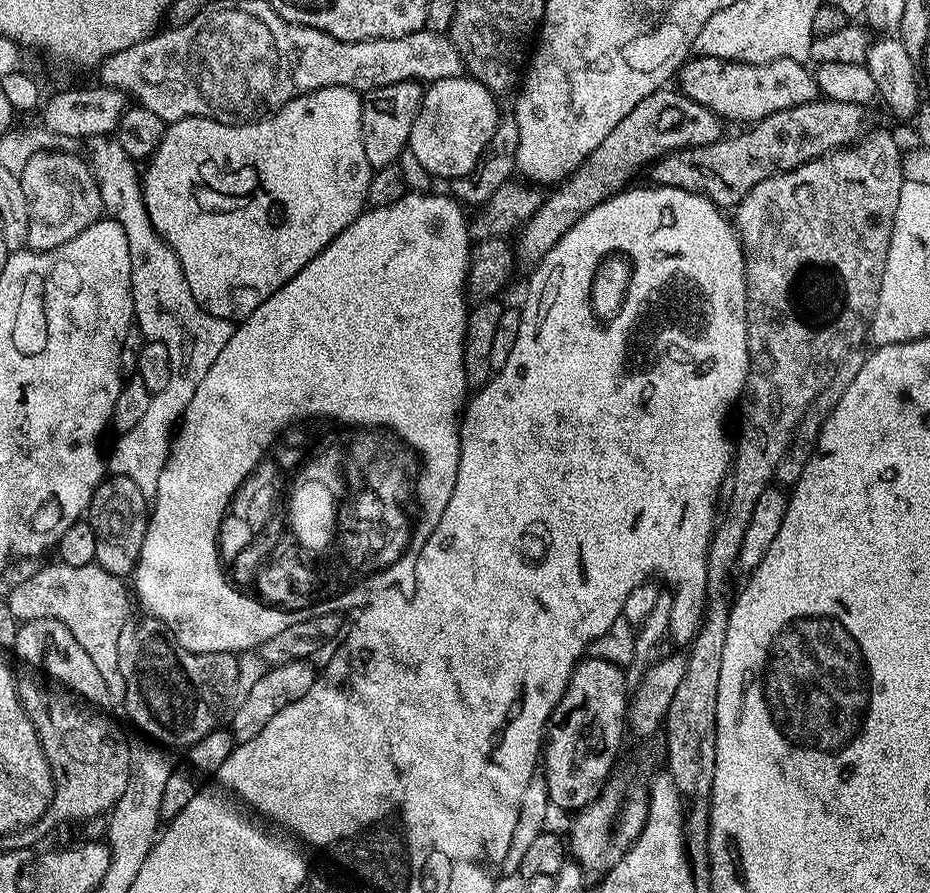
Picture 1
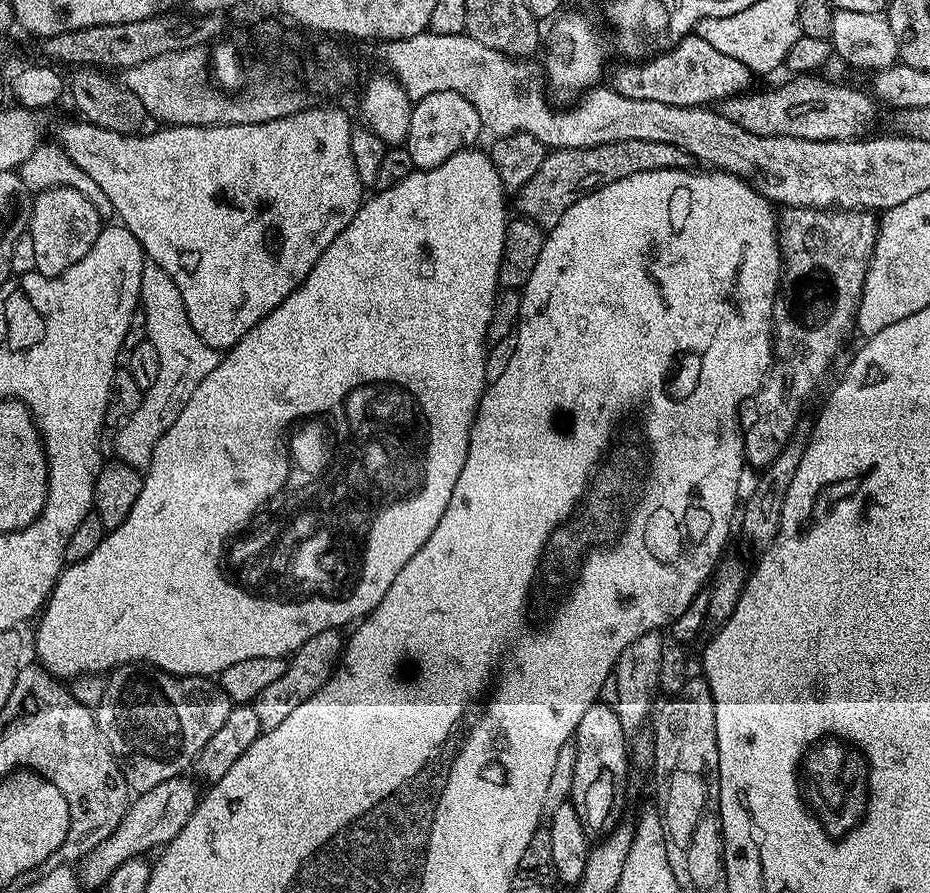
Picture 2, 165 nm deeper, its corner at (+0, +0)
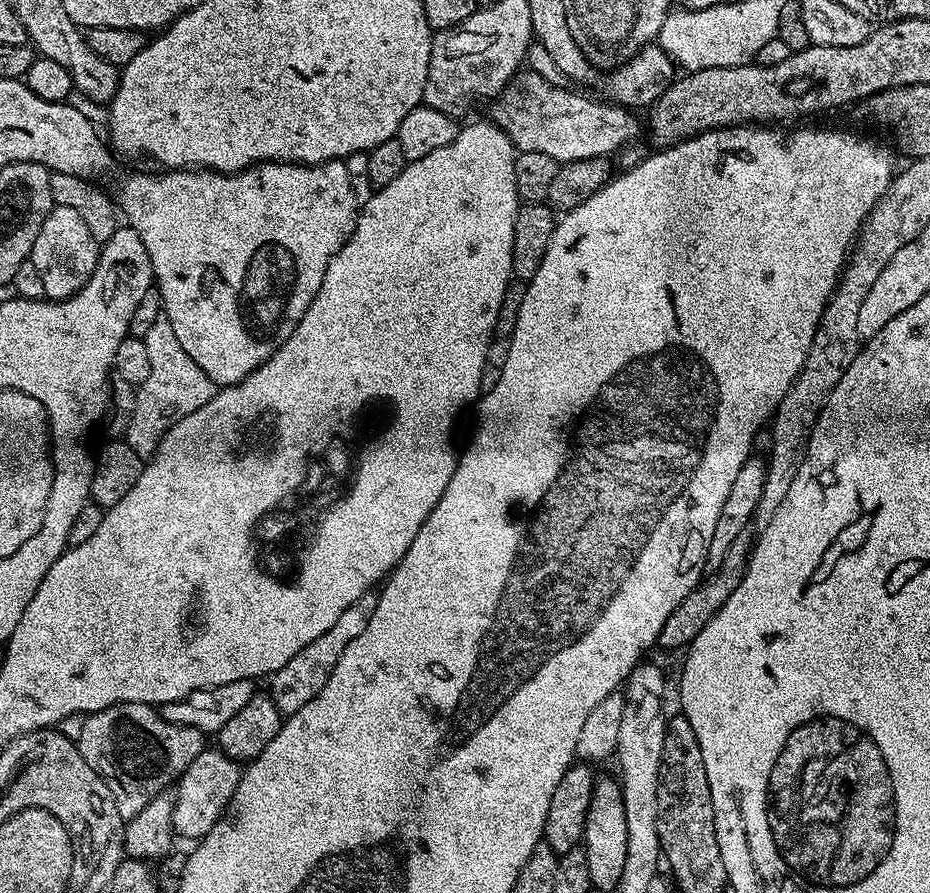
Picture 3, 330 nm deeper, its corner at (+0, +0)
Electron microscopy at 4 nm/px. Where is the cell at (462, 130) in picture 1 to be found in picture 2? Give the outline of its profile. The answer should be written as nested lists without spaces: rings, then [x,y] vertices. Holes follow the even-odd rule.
[[[439,92],[426,94],[426,98],[415,101],[412,106],[410,130],[406,147],[412,159],[413,169],[437,168],[454,154],[465,151],[476,140],[476,135],[481,135],[478,110],[462,98],[462,94],[453,92]]]

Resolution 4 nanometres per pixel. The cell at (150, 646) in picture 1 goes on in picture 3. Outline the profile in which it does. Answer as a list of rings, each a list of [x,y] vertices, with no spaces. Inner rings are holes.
[[[115,704],[101,712],[93,712],[83,717],[84,725],[80,728],[80,737],[75,737],[74,743],[80,751],[80,757],[87,760],[91,768],[96,769],[112,791],[112,799],[116,802],[116,809],[122,819],[127,822],[135,817],[144,806],[153,798],[165,791],[167,784],[171,785],[180,775],[189,768],[198,758],[198,754],[205,751],[205,733],[196,728],[173,722],[171,719],[163,720],[157,709],[151,704]]]

